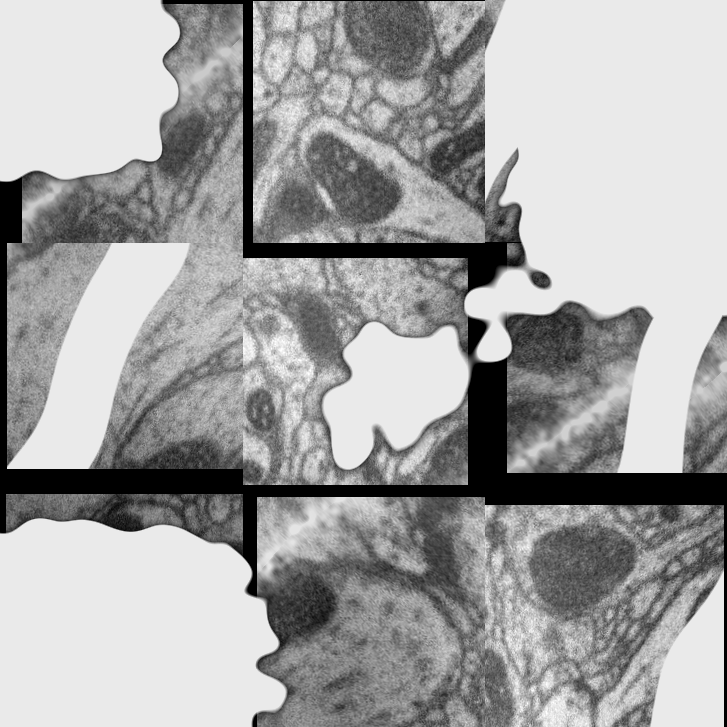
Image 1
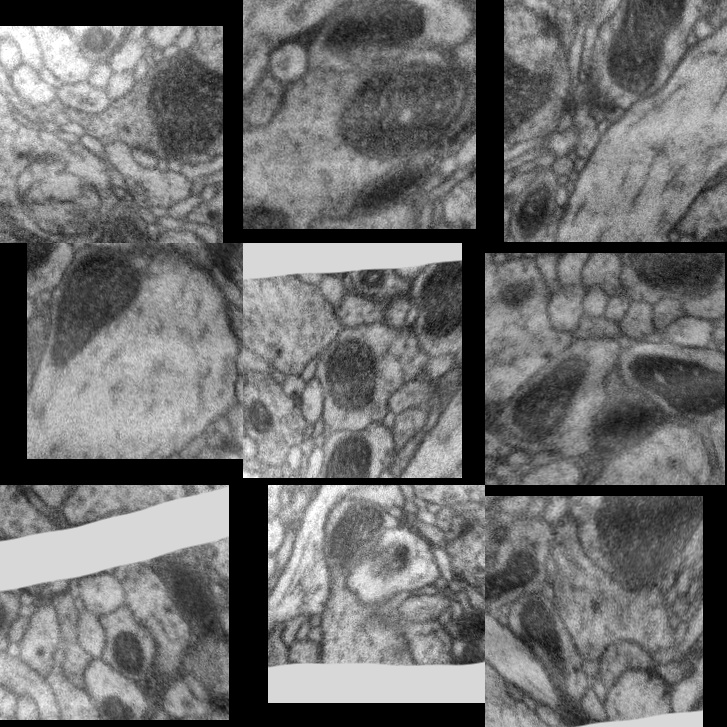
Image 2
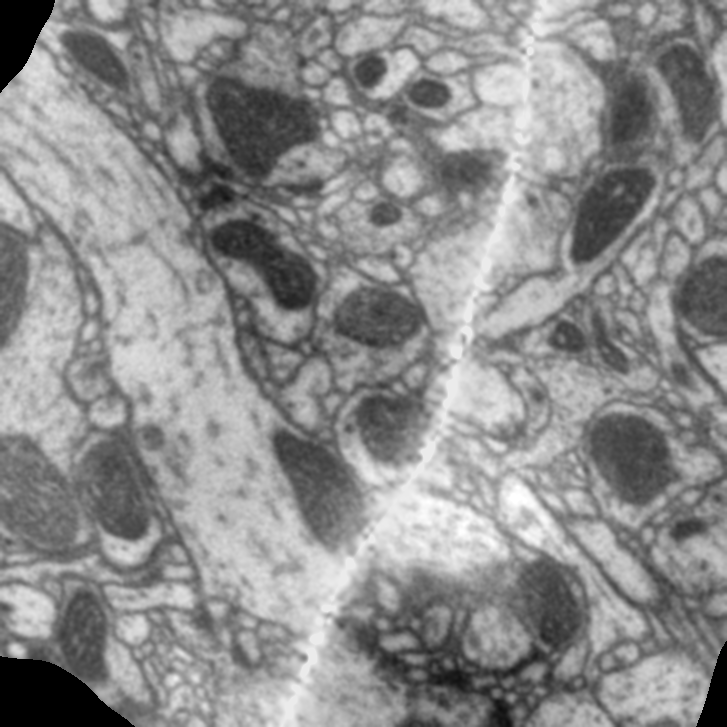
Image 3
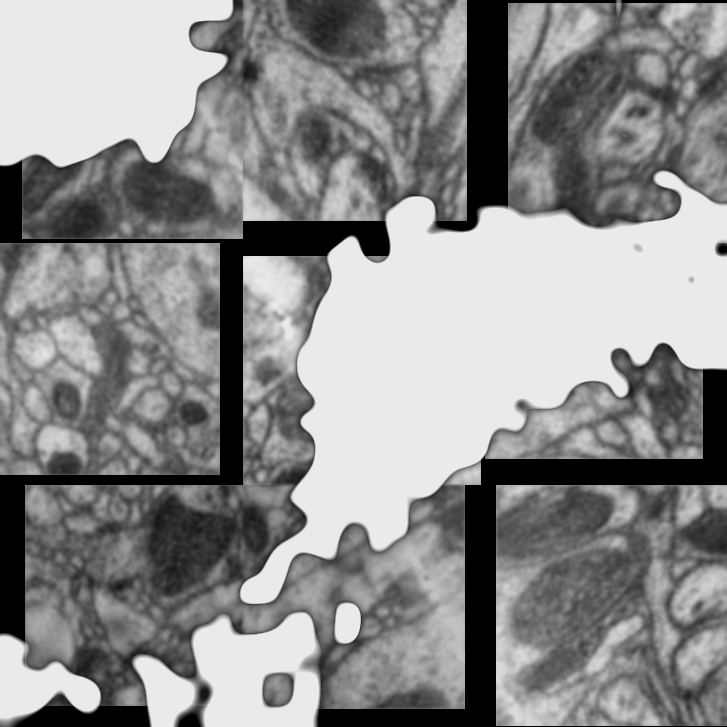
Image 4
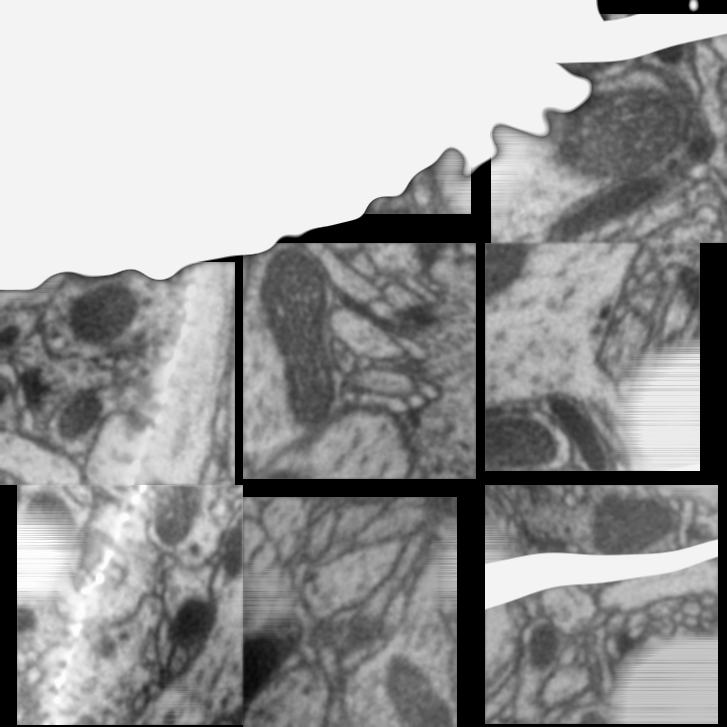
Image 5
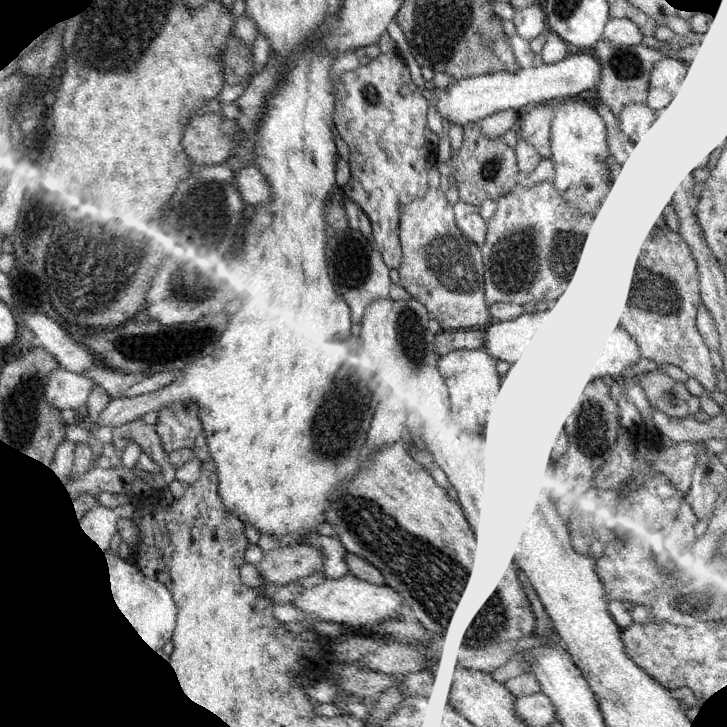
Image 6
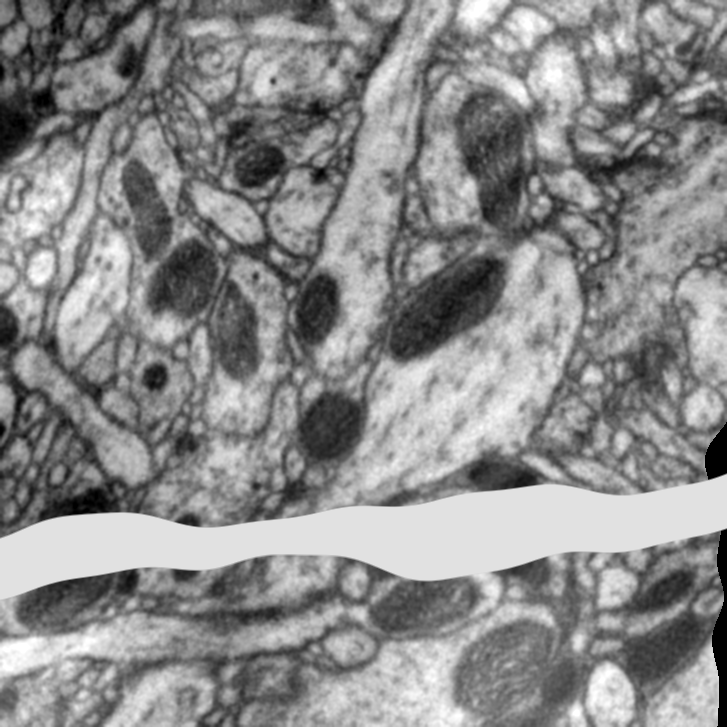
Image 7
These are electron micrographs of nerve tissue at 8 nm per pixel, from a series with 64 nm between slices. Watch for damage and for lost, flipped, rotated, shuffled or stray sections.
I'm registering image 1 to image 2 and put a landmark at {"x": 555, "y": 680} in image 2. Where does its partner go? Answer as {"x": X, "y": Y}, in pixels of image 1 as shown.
{"x": 496, "y": 717}

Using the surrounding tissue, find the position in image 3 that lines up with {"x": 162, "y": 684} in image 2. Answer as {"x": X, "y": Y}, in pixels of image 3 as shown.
{"x": 394, "y": 117}

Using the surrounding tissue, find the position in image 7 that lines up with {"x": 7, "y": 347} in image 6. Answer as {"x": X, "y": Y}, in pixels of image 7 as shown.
{"x": 615, "y": 652}

